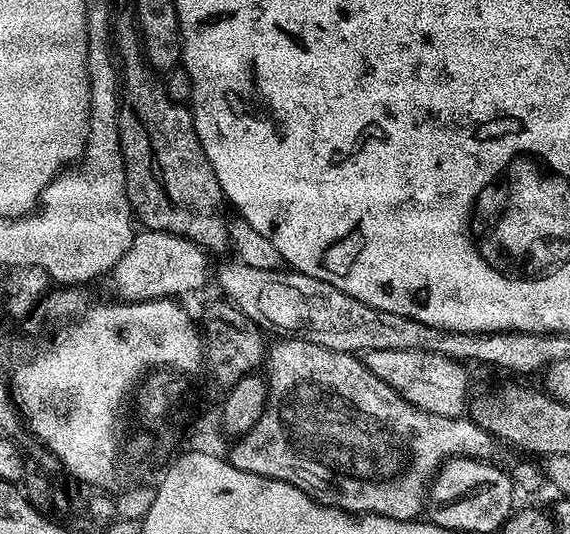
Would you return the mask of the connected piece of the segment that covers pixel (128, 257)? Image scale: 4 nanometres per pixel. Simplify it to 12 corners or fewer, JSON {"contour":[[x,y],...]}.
{"contour":[[140,229],[109,281],[124,303],[209,282],[203,247]]}

